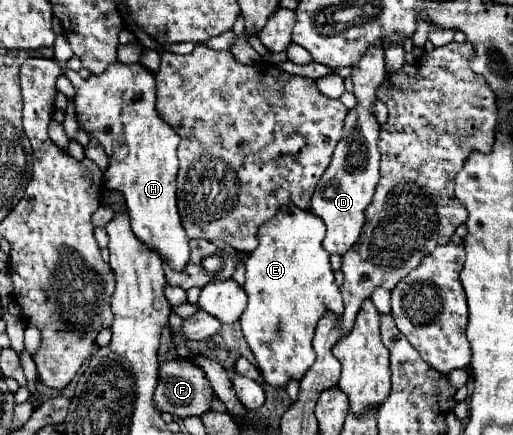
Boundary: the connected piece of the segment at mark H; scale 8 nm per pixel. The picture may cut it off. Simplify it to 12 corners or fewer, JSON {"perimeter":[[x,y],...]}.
{"perimeter":[[140,63],[66,76],[108,155],[136,237],[190,257],[176,209],[180,137]]}

